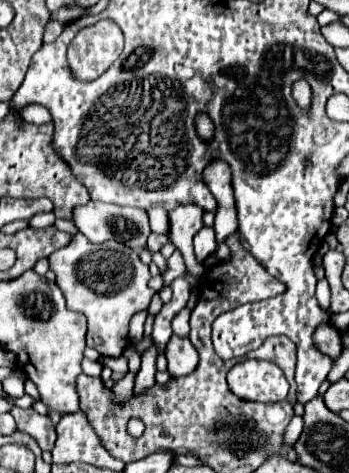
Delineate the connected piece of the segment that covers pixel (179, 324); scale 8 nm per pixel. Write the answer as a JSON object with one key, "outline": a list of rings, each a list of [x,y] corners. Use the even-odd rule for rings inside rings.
{"outline":[[[188,309],[180,311],[180,313],[174,317],[174,321],[172,321],[172,329],[174,329],[174,335],[178,335],[178,337],[188,337],[188,333],[190,333],[190,325],[188,325],[188,319],[190,319],[190,311],[188,311]]]}

